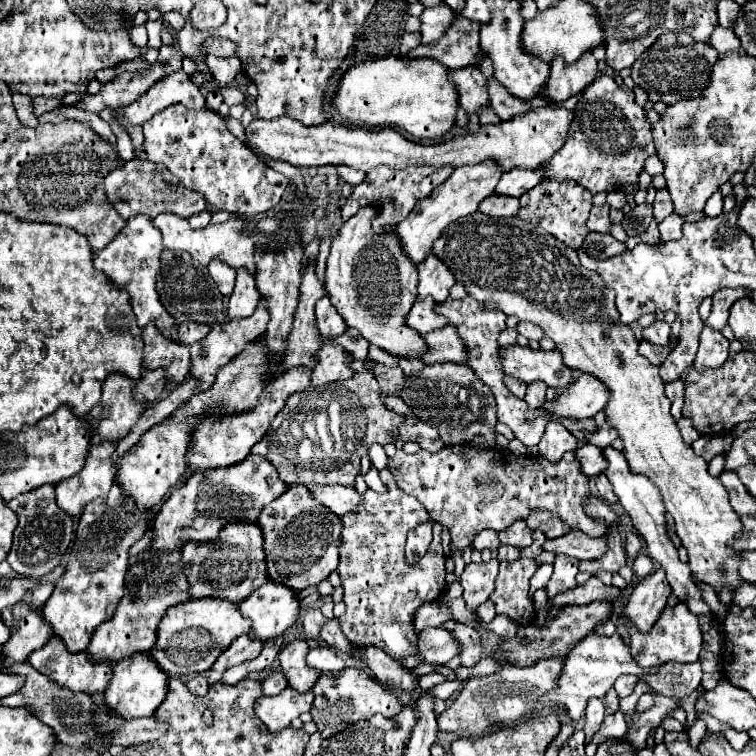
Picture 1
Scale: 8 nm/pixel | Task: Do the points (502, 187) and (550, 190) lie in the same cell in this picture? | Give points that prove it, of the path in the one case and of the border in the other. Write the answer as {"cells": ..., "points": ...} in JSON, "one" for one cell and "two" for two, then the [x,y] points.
{"cells":"two","points":[[519,198],[523,196],[524,193],[527,193],[530,189],[533,189],[544,178]]}

